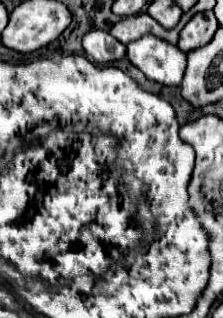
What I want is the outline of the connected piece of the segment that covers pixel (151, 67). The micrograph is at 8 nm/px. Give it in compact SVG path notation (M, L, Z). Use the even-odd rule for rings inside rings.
M145 35L135 43L127 45L127 59L135 65L149 81L177 87L185 71L185 53L177 45L163 43L155 35Z

